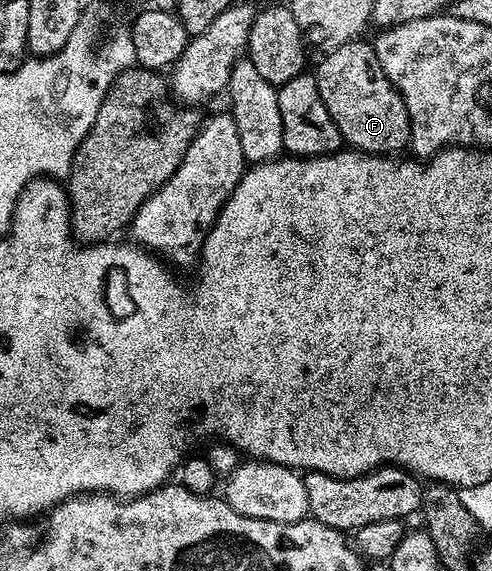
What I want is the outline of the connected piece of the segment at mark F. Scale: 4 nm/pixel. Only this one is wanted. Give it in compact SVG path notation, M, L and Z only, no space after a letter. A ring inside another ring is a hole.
M362 38L350 40L323 55L326 57L316 71L320 98L324 98L332 122L336 122L343 141L351 149L371 154L398 154L410 143L408 110L401 94L384 74L373 43L364 41Z

